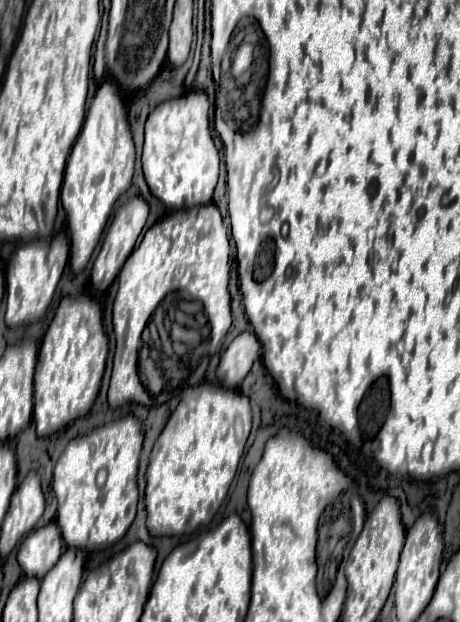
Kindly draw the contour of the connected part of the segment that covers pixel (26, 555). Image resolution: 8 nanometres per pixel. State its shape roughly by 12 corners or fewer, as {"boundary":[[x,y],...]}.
{"boundary":[[55,522],[33,530],[17,560],[43,578],[63,552]]}

